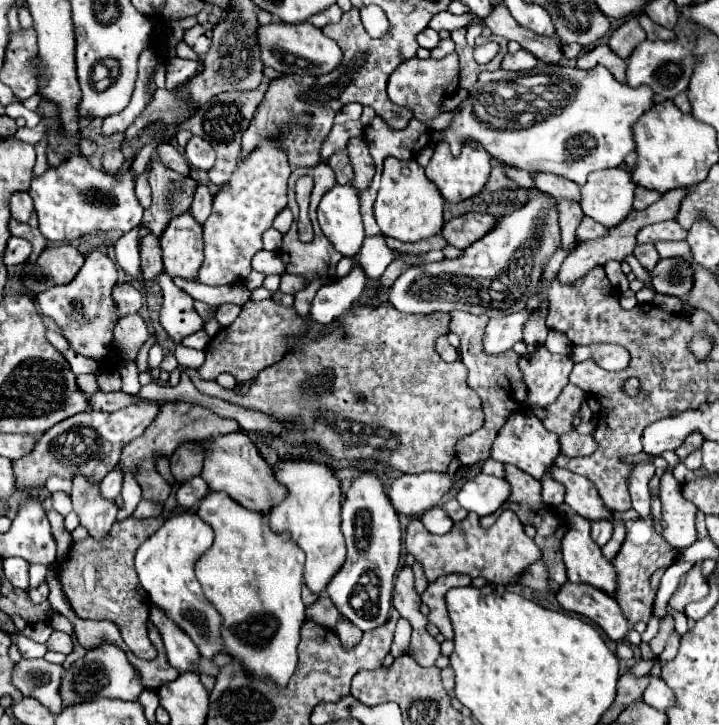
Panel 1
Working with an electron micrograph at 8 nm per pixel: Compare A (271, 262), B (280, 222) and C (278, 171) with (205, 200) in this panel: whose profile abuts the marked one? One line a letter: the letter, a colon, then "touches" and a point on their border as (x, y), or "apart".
A: apart
B: apart
C: touches (211, 210)

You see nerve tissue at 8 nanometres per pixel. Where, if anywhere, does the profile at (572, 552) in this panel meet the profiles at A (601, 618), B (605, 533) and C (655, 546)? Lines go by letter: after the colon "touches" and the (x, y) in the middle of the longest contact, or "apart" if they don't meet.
A: touches (592, 586)
B: touches (591, 538)
C: touches (616, 577)

